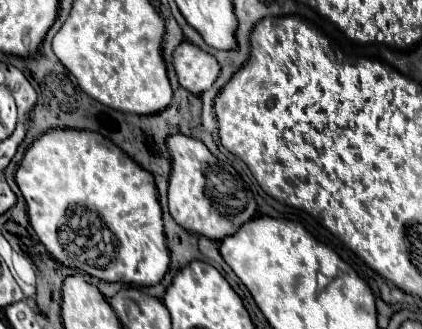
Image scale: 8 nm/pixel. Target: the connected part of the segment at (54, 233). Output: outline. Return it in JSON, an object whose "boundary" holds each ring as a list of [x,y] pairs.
{"boundary":[[[78,129],[46,131],[24,153],[16,171],[16,183],[26,199],[28,219],[40,243],[62,265],[86,271],[102,281],[120,281],[140,287],[156,285],[166,275],[170,251],[166,247],[154,177],[110,141],[106,145],[106,137],[100,133]]]}

